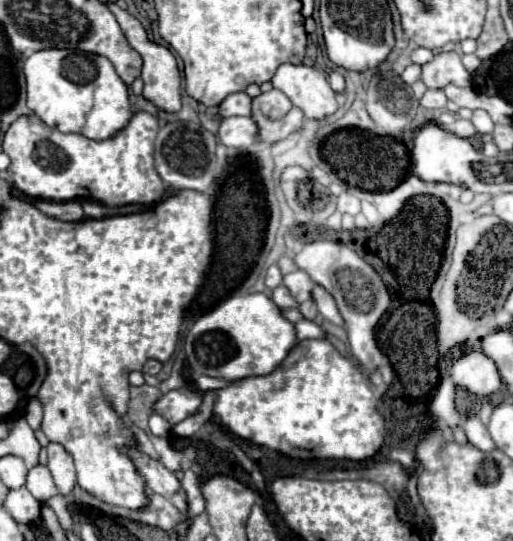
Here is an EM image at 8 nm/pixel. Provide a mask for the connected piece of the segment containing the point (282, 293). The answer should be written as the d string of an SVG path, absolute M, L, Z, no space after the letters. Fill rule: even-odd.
M282 285L272 291L272 301L274 301L278 307L296 307L296 301L290 297L288 289L282 287Z

